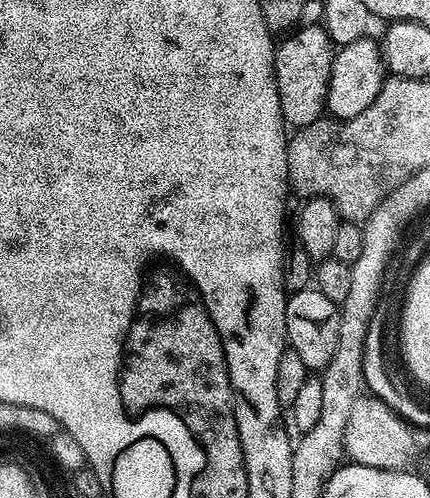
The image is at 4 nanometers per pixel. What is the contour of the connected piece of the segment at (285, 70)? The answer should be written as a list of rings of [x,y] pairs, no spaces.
[[[321,25],[302,27],[288,34],[284,38],[288,39],[283,44],[280,42],[275,48],[275,80],[279,90],[283,122],[295,129],[324,118],[331,62],[335,59],[333,44],[327,36],[326,29]]]

